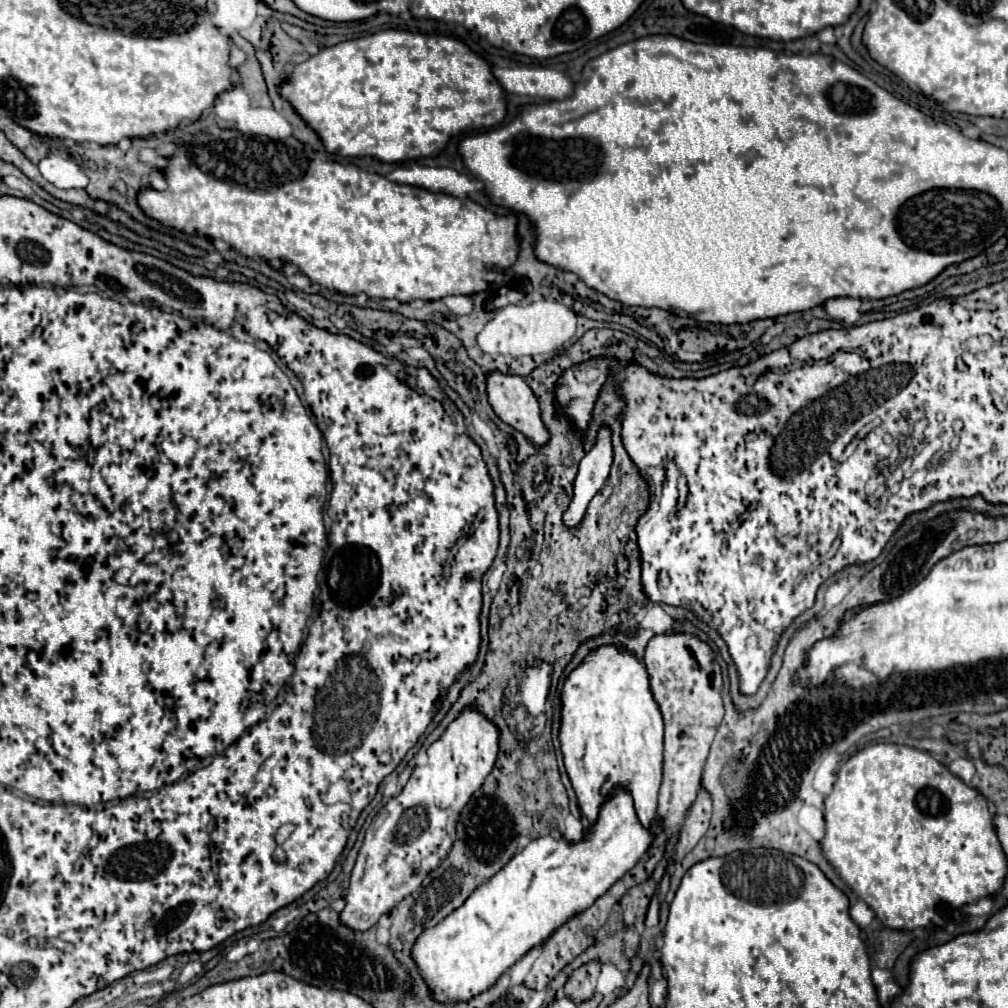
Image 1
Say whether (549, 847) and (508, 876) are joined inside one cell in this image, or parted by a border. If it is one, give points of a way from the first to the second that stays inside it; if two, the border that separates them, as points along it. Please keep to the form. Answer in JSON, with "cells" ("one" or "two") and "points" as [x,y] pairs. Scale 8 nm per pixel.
{"cells":"one","points":[[513,865]]}

